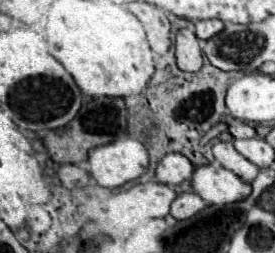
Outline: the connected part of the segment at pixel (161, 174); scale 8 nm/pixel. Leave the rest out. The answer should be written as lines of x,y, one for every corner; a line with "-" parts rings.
165,154
155,168
157,182
167,186
177,186
183,180
189,180
193,164
183,154

